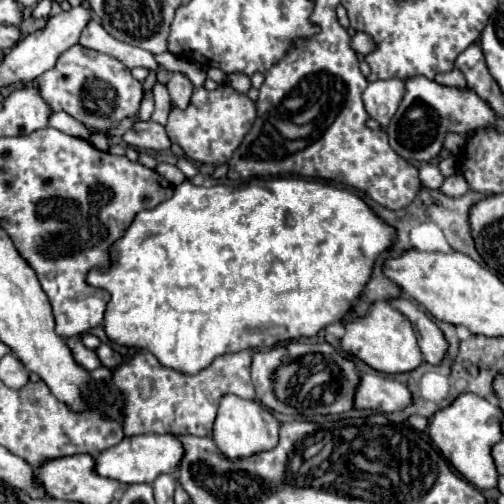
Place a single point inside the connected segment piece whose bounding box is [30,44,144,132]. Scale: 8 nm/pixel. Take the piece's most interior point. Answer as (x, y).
(96, 89)

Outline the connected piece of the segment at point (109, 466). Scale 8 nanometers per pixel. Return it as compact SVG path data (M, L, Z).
M140 434L140 436L124 438L120 444L100 452L94 458L94 470L98 476L118 480L122 484L140 484L140 482L152 484L158 474L174 472L182 460L182 456L184 456L184 448L176 436L172 436L172 434L164 434L164 436L158 436L158 434L146 436L144 434L142 436Z

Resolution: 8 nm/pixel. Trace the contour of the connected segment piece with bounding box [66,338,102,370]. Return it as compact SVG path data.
M68 338L66 342L68 342L68 346L72 348L76 362L82 364L86 370L96 370L96 368L102 366L100 360L98 360L98 356L96 356L96 352L94 352L94 350L88 350L78 338Z

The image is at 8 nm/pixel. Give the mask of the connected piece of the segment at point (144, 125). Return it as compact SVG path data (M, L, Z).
M138 120L124 136L122 140L128 146L134 148L146 148L146 150L166 150L170 148L170 140L166 136L164 126L156 124L156 122L142 122Z

